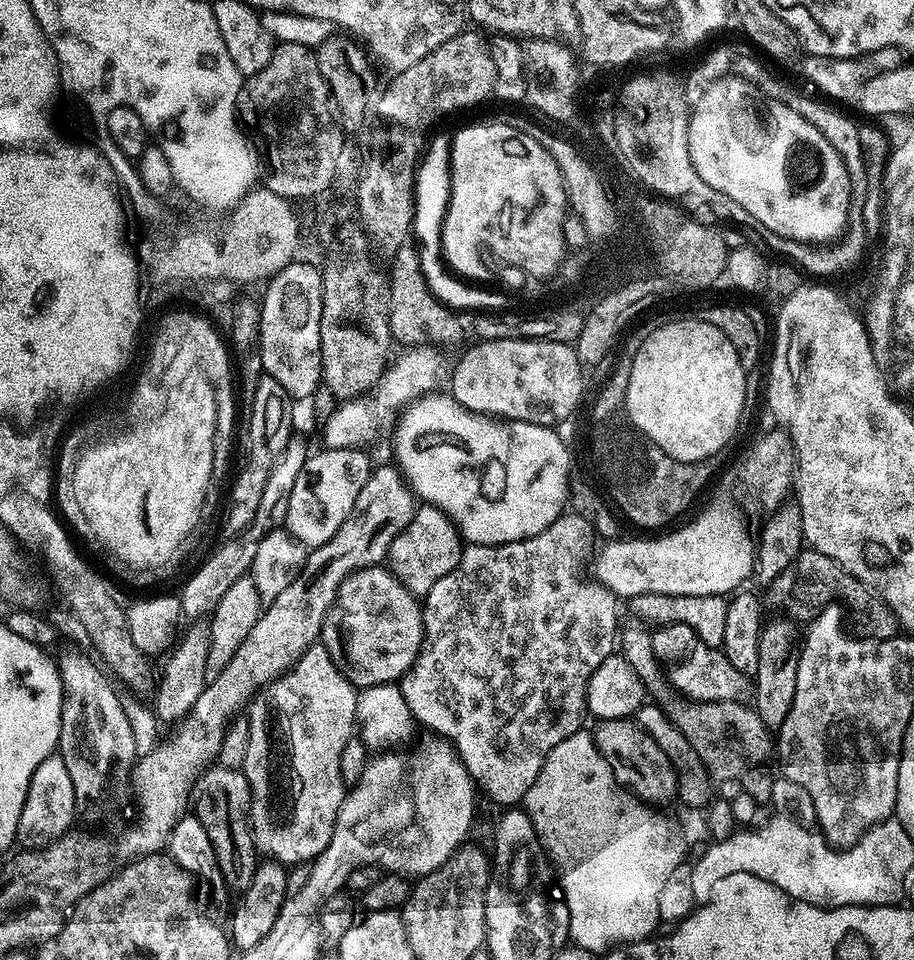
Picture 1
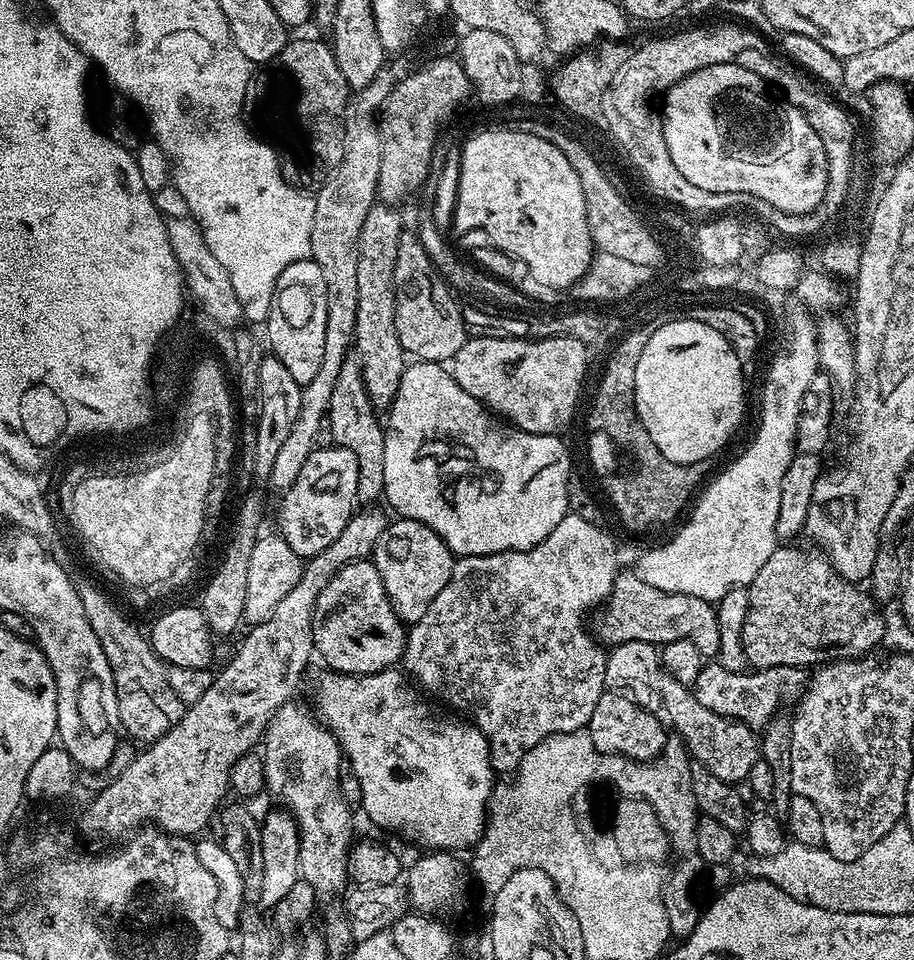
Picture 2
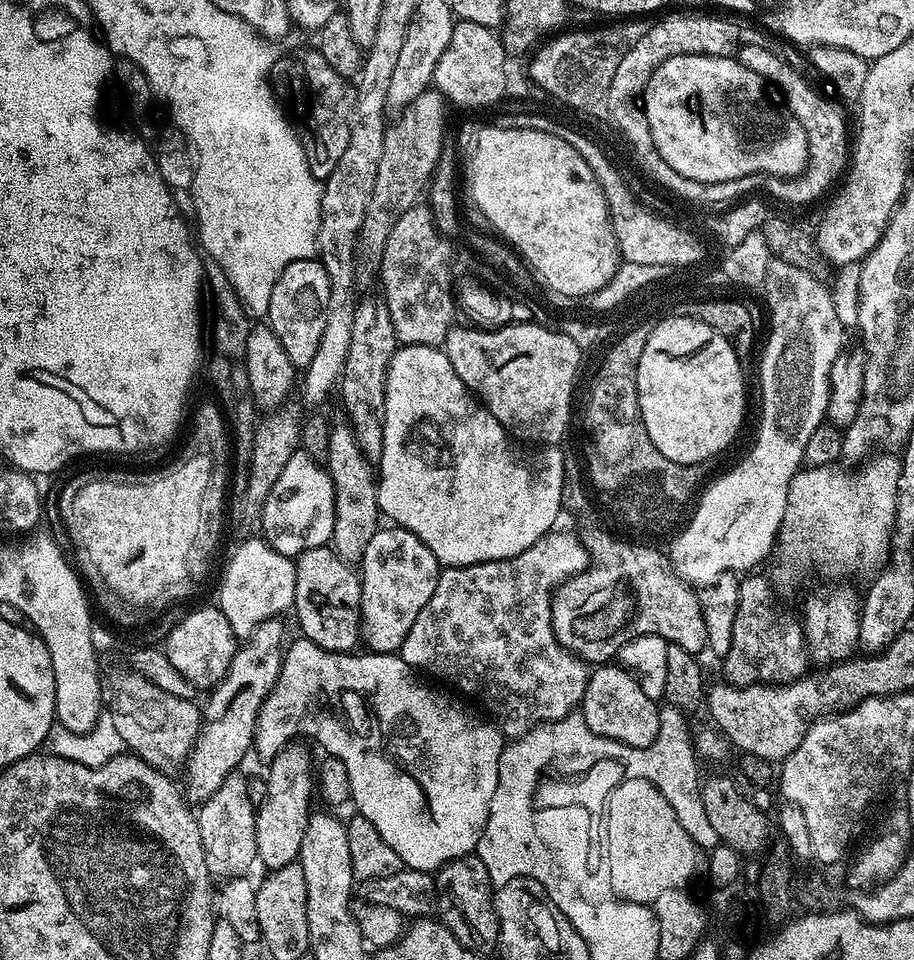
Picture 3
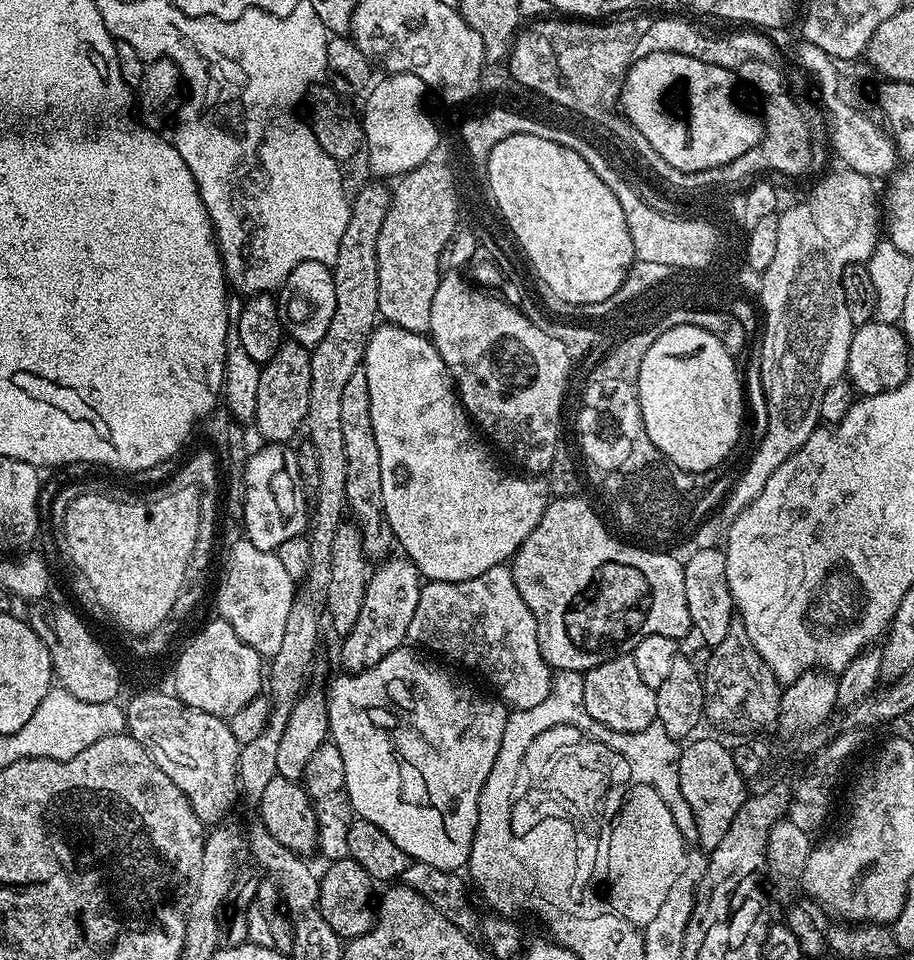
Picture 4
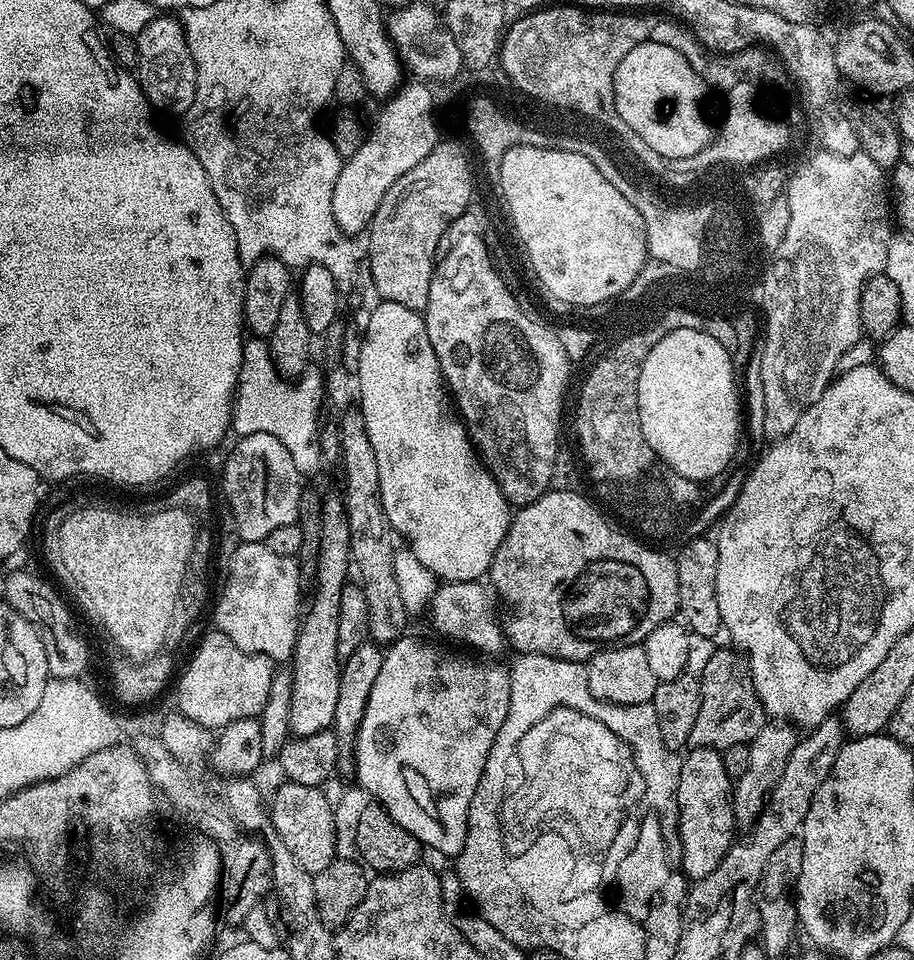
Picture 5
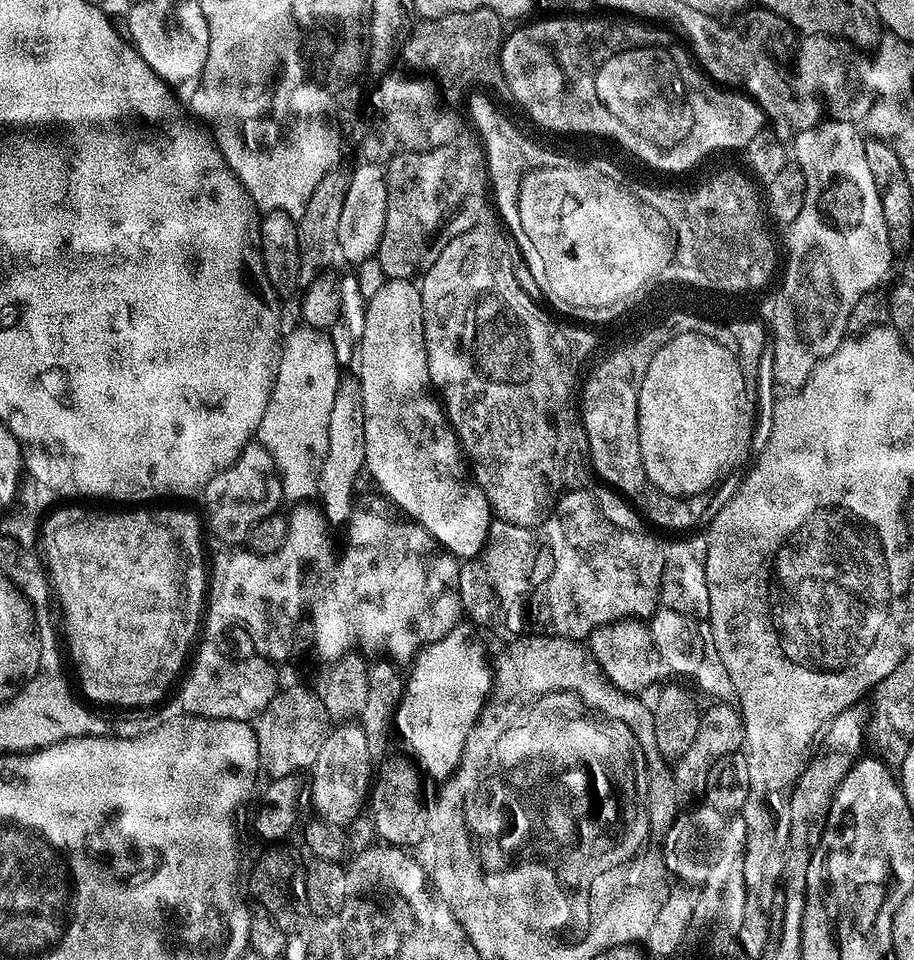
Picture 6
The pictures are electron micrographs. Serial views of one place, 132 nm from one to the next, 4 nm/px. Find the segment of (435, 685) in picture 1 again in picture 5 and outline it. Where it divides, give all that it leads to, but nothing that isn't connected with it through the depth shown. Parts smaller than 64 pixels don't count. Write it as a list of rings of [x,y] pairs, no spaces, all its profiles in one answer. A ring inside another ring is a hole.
[[[457,580],[444,582],[437,587],[426,609],[426,616],[432,619],[432,628],[448,640],[457,640],[460,644],[469,644],[477,648],[477,653],[492,654],[506,648],[506,637],[501,621],[496,621],[496,608],[492,605],[494,596],[483,583],[475,580]]]

